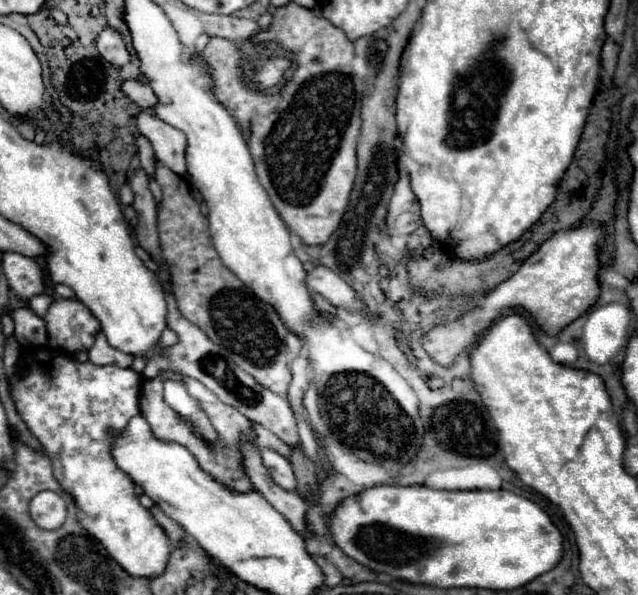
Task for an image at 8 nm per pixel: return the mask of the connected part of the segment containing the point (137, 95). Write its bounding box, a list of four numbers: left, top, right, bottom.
[121,80,157,108]

